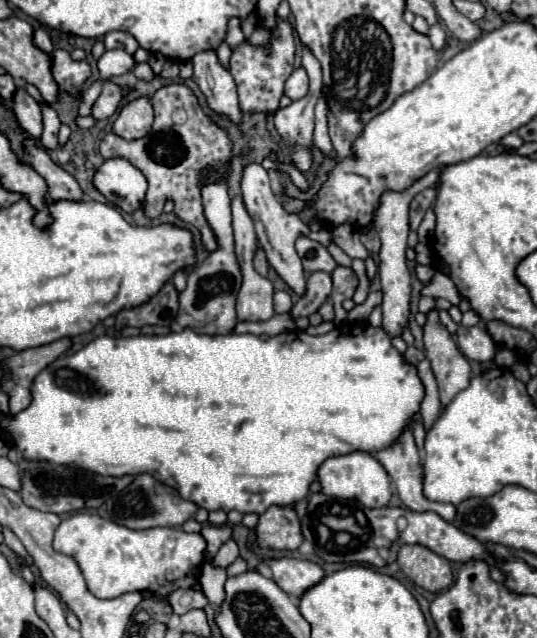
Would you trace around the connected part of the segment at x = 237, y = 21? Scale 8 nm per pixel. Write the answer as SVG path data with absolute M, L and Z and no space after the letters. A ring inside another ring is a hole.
M231 18L227 24L227 44L231 48L235 48L235 44L241 44L245 40L243 32L241 32L241 18Z

